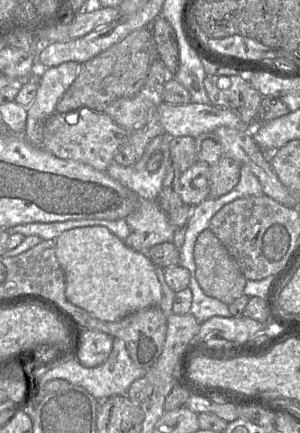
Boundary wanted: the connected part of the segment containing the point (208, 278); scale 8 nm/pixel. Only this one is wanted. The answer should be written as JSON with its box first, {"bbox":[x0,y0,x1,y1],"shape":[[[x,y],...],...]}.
{"bbox":[193,229,247,305],"shape":[[[210,229],[198,235],[193,255],[197,282],[205,295],[227,305],[244,295],[247,279]]]}

